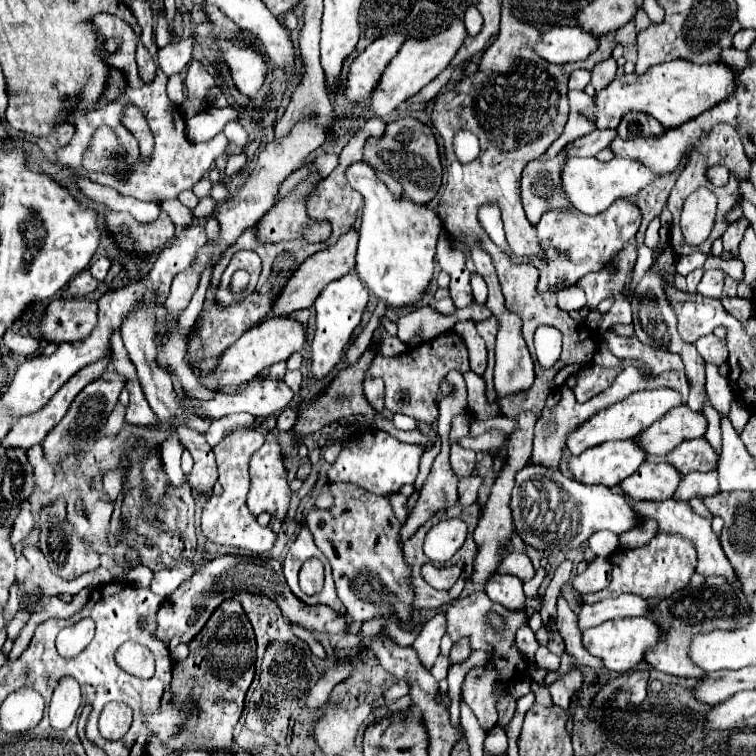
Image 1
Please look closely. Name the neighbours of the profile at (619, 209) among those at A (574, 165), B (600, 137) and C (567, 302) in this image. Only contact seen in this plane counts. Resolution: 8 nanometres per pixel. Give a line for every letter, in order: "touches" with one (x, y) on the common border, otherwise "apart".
A: touches (595, 214)
B: apart
C: touches (566, 287)

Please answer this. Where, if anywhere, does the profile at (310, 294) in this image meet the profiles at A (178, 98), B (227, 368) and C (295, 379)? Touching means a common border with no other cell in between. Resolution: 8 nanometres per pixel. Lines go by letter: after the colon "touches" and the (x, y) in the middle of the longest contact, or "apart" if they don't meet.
A: apart
B: touches (280, 315)
C: apart

